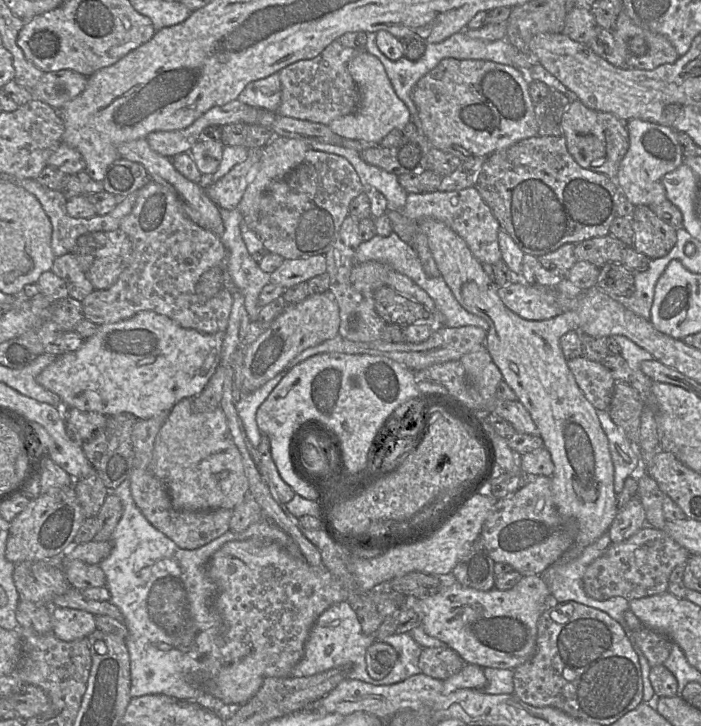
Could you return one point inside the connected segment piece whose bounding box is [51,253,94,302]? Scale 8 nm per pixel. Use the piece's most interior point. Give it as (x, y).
(66, 266)

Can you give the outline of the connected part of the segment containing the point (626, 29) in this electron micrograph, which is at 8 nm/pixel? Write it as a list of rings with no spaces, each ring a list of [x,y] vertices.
[[[624,9],[612,35],[628,68],[653,70],[662,64],[673,64],[680,57],[665,36],[637,26]]]

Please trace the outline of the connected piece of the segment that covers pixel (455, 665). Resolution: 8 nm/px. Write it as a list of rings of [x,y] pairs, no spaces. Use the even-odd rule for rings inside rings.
[[[424,647],[419,656],[421,672],[442,681],[460,672],[465,664],[461,656],[449,647]]]

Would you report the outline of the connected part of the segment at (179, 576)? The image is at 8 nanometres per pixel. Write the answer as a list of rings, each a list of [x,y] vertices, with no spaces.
[[[125,479],[117,488],[109,490],[109,493],[120,498],[123,514],[112,534],[111,553],[99,566],[106,576],[110,602],[119,608],[128,629],[125,642],[130,655],[131,697],[161,694],[180,701],[194,702],[199,694],[207,692],[198,683],[215,675],[222,664],[224,623],[215,607],[216,585],[206,572],[212,555],[227,542],[250,538],[269,539],[297,558],[303,558],[303,555],[292,537],[265,517],[241,533],[228,530],[206,545],[196,549],[182,549],[145,518],[133,500],[129,479]]]

